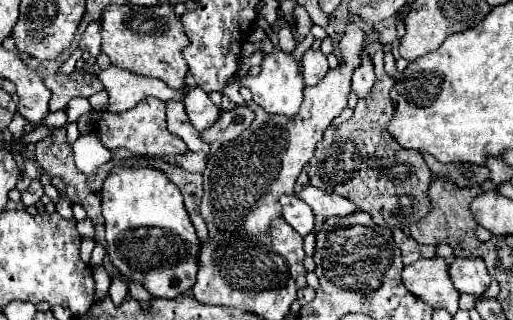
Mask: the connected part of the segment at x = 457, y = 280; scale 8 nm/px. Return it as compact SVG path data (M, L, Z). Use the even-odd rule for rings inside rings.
M480 257L472 259L454 259L448 267L450 279L458 293L482 295L490 285L490 275L486 271L486 263Z

